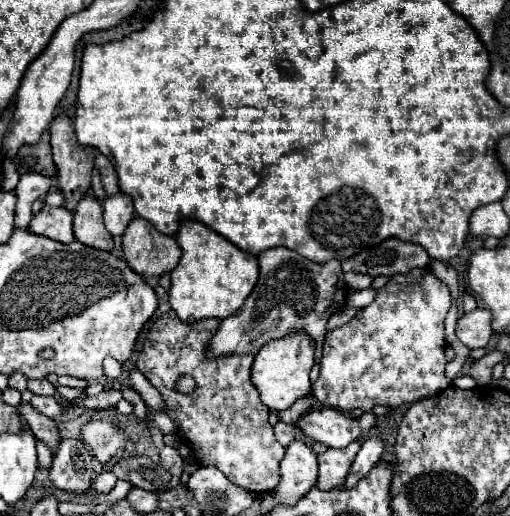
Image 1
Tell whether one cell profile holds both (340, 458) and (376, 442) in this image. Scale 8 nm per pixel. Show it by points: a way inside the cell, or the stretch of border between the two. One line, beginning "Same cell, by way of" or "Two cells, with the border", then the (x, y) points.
Two cells, with the border (345, 488), (345, 482), (347, 481), (348, 475), (350, 474), (350, 469), (352, 468), (356, 455), (360, 450), (361, 440)

